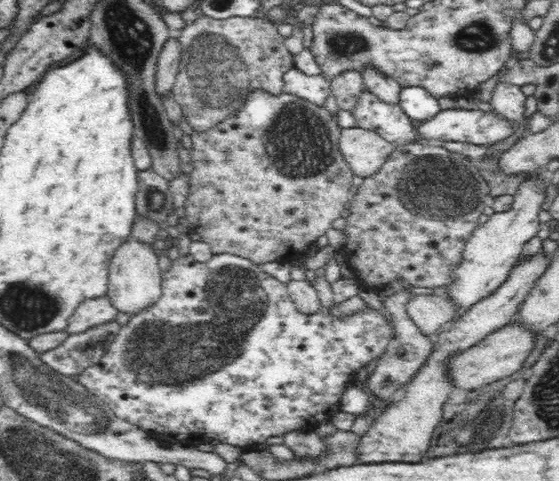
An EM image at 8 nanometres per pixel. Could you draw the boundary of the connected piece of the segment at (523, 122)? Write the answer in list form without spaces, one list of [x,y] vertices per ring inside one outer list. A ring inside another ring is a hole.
[[[507,82],[497,84],[492,92],[490,104],[495,112],[518,123],[527,132],[527,96],[523,94],[521,87]]]

